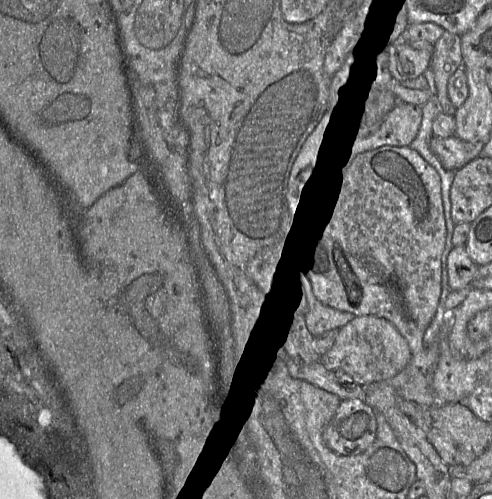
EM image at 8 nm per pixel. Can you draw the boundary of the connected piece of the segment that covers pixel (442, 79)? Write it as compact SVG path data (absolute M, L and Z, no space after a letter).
M445 31L434 43L429 69L433 72L435 93L434 97L440 104L440 112L455 115L457 108L448 97L447 84L450 76L463 67L461 52L461 36Z

